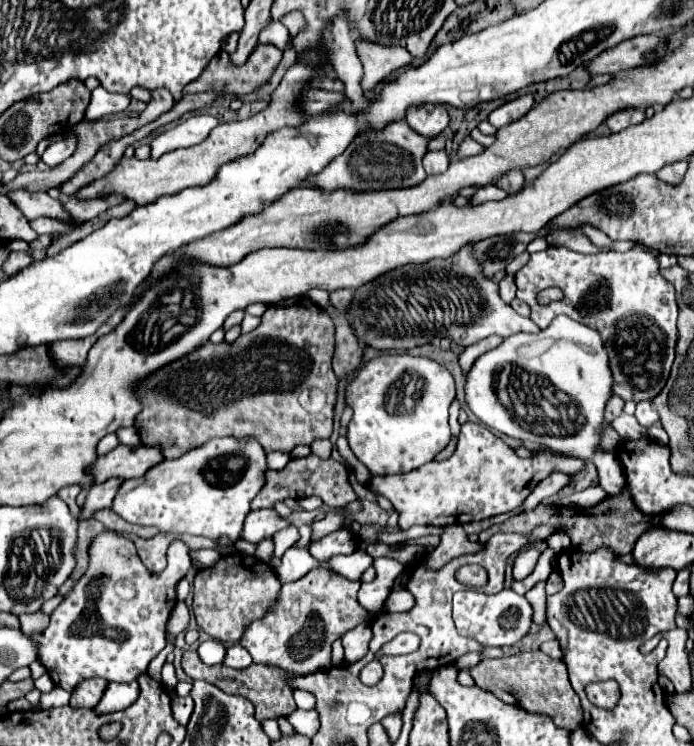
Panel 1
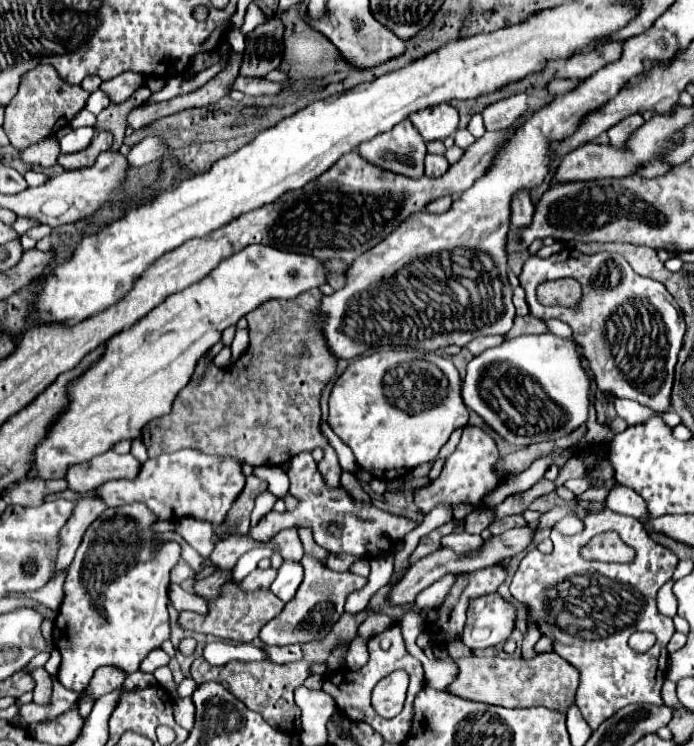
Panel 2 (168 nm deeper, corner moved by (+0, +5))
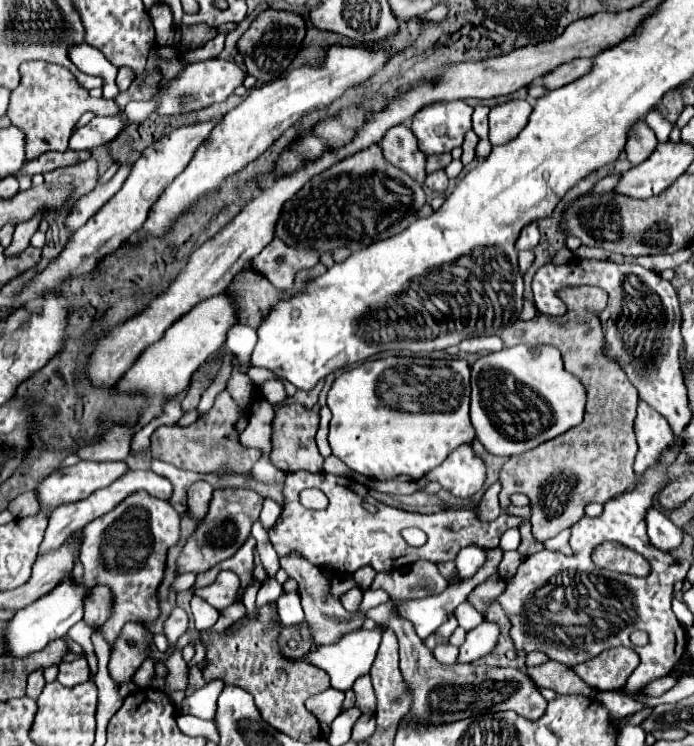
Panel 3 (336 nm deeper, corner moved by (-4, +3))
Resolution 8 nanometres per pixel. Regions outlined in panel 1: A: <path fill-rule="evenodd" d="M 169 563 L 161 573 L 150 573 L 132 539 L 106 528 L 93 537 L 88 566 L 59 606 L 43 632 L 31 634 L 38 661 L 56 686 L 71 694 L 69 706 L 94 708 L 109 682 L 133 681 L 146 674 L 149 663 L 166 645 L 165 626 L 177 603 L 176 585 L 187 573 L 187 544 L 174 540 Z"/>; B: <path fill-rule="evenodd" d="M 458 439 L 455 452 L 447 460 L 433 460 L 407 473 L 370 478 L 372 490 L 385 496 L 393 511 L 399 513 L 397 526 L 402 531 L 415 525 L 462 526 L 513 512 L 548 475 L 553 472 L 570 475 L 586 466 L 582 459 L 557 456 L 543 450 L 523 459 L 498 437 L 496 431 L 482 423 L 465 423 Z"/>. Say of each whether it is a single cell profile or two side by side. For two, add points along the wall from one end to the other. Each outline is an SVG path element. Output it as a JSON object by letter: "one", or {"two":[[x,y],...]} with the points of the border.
{"A":{"two":[[109,681],[104,677],[85,678],[71,694]]},"B":"one"}

